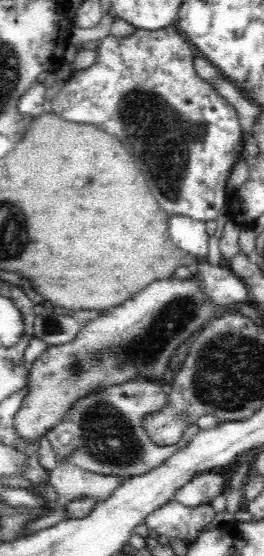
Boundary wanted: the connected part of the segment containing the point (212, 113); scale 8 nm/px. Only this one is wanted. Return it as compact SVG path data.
M174 24L154 31L137 29L132 35L128 35L126 38L116 38L115 36L108 35L106 38L102 38L101 45L96 51L99 52L97 61L86 69L75 71L72 76L66 80L66 85L62 90L51 99L52 112L68 122L94 125L98 129L102 129L112 135L116 140L119 140L122 146L134 146L134 148L126 148L126 150L128 150L128 154L132 154L132 160L134 160L134 162L142 162L142 164L136 164L136 168L140 170L140 174L143 174L150 192L158 201L161 210L165 210L168 216L184 215L202 222L216 220L222 207L228 203L225 189L226 180L233 165L241 158L240 155L244 148L242 128L238 123L238 117L236 116L234 107L222 98L213 86L200 79L194 72L191 59L193 57L192 48L186 43L186 39L179 30L178 25Z

